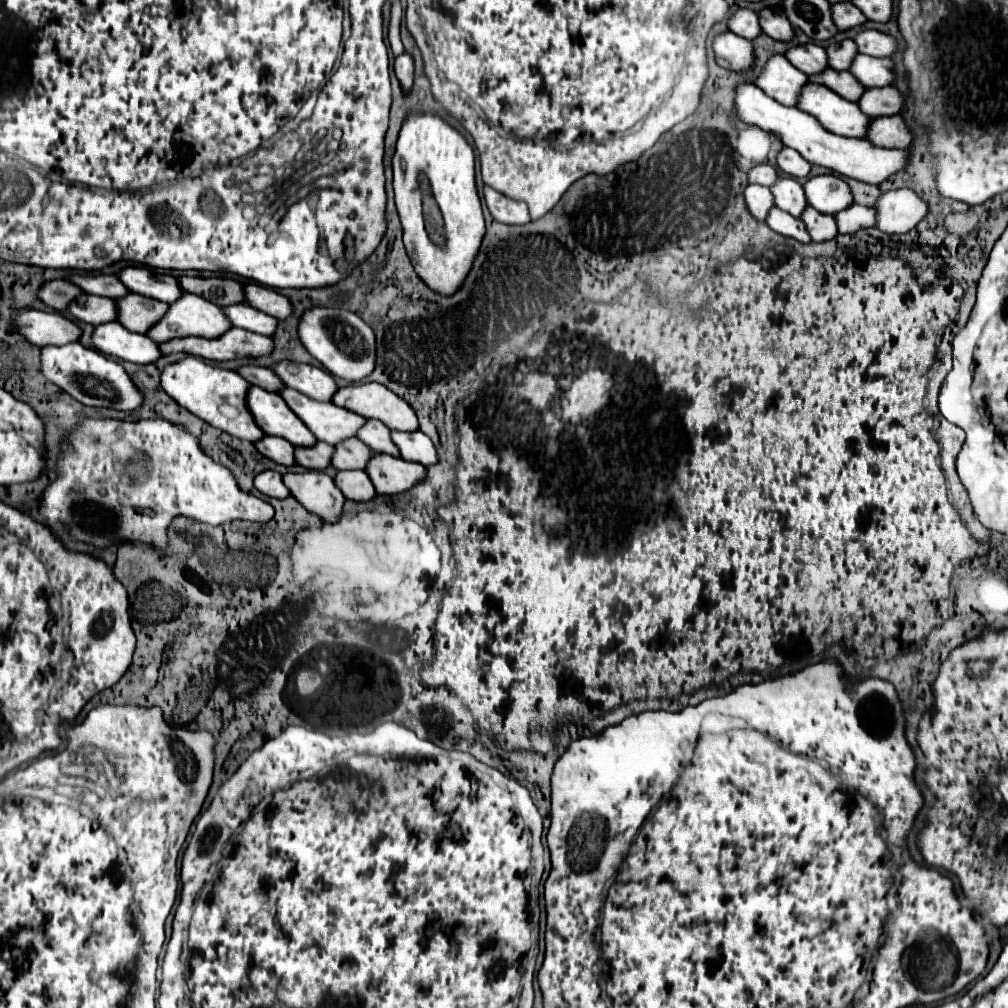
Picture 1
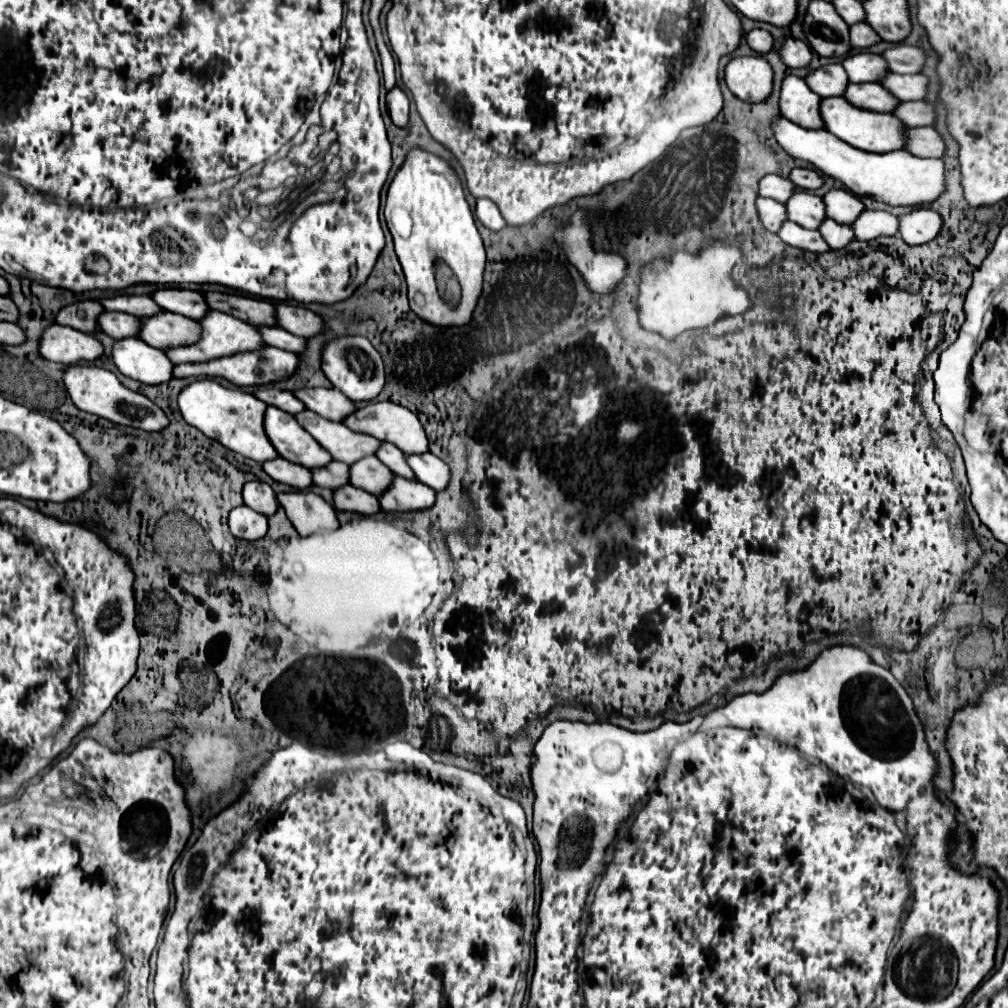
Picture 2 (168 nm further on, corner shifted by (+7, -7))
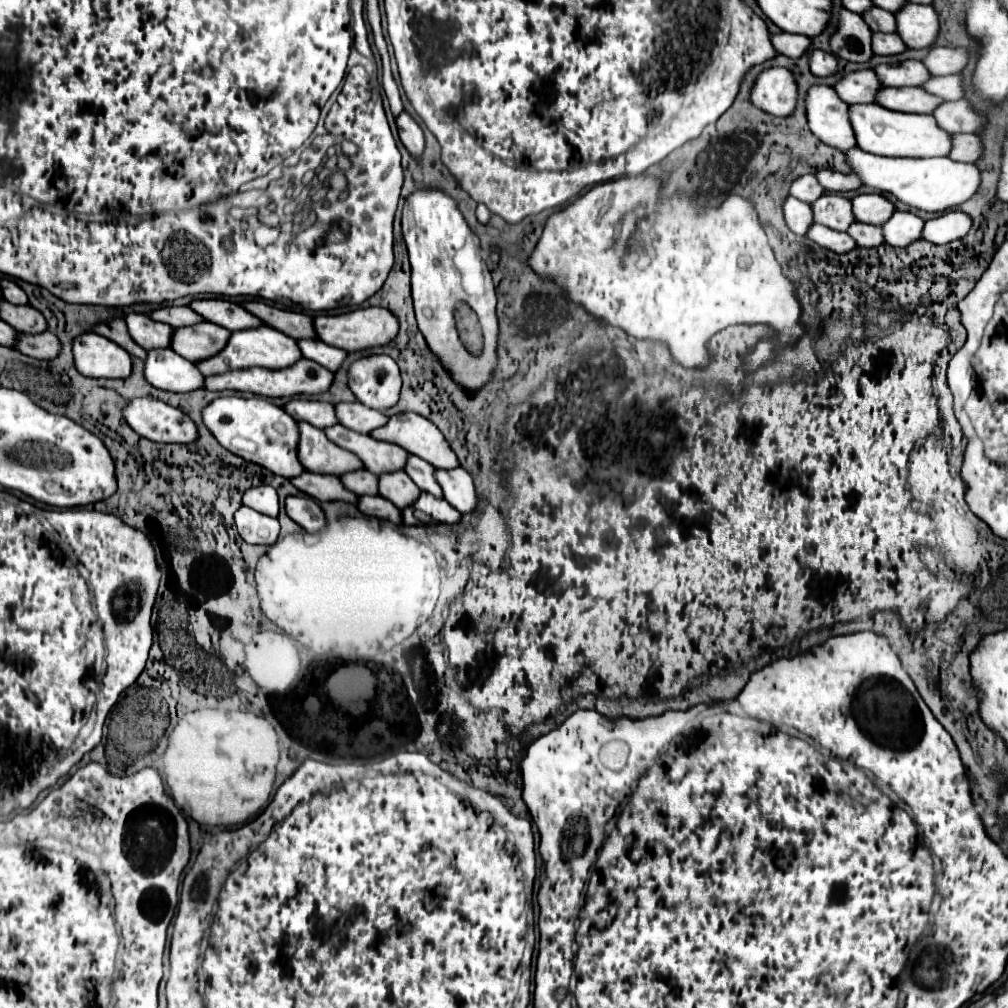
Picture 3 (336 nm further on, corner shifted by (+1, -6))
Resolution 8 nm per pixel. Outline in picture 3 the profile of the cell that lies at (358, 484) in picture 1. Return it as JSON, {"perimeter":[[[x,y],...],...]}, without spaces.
{"perimeter":[[[362,496],[358,500],[358,508],[360,508],[360,512],[364,512],[368,516],[390,520],[394,524],[402,524],[400,510],[392,502],[388,502],[386,498],[382,498],[382,496]]]}

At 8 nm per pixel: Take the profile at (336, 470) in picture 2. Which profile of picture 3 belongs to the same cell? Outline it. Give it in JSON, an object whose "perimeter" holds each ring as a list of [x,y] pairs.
{"perimeter":[[[356,470],[350,474],[340,476],[344,486],[358,496],[378,496],[378,476],[370,474],[368,470]]]}

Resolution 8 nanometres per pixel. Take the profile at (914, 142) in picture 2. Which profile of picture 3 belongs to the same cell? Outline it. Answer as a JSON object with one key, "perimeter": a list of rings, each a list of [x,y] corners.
{"perimeter":[[[954,134],[954,150],[950,152],[952,160],[958,162],[976,162],[982,156],[982,140],[976,134]]]}

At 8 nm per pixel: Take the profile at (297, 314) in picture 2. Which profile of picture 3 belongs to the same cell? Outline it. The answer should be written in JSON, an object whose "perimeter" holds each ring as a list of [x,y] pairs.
{"perimeter":[[[360,308],[348,314],[340,316],[318,316],[314,320],[316,334],[322,342],[342,348],[346,352],[358,352],[358,350],[368,350],[376,346],[386,346],[398,336],[398,318],[388,310],[388,308]]]}

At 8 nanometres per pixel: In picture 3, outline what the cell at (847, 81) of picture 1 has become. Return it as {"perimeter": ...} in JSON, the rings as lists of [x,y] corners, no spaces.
{"perimeter":[[[882,88],[878,92],[876,104],[910,114],[930,114],[942,104],[942,98],[922,90],[922,88]]]}

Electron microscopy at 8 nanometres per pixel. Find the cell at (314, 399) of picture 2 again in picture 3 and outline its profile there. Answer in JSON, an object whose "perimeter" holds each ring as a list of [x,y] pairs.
{"perimeter":[[[362,402],[336,404],[336,416],[342,426],[356,430],[360,434],[370,434],[372,430],[382,428],[388,422],[388,416],[384,416],[382,412],[374,408],[364,406]]]}

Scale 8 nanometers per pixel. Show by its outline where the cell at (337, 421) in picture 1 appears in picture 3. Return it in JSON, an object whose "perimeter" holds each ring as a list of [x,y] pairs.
{"perimeter":[[[340,424],[326,428],[324,432],[334,444],[338,444],[340,448],[356,454],[364,462],[366,470],[370,470],[372,474],[378,474],[378,476],[404,470],[406,460],[410,456],[404,448],[400,448],[396,444],[390,444],[390,442],[386,444],[386,442],[380,442],[380,440],[374,440],[372,436],[358,434],[358,432],[348,430]]]}

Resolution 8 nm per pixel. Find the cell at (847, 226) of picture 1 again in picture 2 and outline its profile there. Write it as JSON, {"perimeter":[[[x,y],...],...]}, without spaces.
{"perimeter":[[[862,211],[850,225],[858,241],[870,241],[882,235],[896,235],[898,219],[886,211]]]}

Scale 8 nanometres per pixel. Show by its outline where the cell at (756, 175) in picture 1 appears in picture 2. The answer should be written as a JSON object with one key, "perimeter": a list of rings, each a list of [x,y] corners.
{"perimeter":[[[764,175],[758,183],[758,195],[760,197],[770,197],[774,201],[784,203],[788,199],[788,195],[792,195],[794,185],[790,179],[778,177],[778,175]]]}

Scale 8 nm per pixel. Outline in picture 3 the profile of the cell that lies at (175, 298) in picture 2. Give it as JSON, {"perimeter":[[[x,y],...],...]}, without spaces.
{"perimeter":[[[196,300],[190,304],[190,308],[202,314],[208,322],[224,326],[232,332],[262,326],[262,320],[258,320],[248,310],[244,310],[240,304],[228,300]]]}

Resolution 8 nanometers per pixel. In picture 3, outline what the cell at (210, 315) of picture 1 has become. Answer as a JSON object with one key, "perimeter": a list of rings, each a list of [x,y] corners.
{"perimeter":[[[260,326],[254,330],[240,330],[240,332],[232,332],[230,342],[226,344],[226,348],[216,354],[214,358],[208,358],[206,362],[198,362],[196,366],[202,370],[204,376],[216,376],[216,374],[226,374],[232,370],[246,370],[246,368],[268,368],[268,370],[282,370],[288,368],[296,362],[302,360],[302,352],[298,348],[298,342],[294,338],[288,338],[286,334],[270,328],[270,326]]]}

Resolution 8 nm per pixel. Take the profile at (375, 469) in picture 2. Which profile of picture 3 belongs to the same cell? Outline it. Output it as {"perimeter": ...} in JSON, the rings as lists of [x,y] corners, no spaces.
{"perimeter":[[[406,472],[382,474],[380,476],[380,496],[390,500],[396,508],[404,510],[420,498],[420,488],[410,480]]]}

